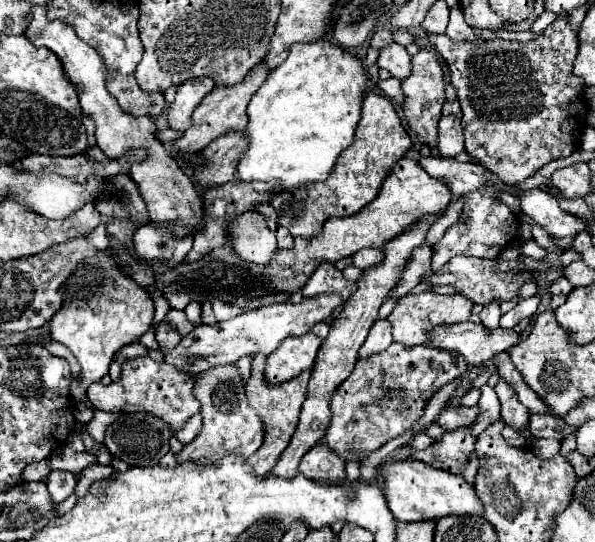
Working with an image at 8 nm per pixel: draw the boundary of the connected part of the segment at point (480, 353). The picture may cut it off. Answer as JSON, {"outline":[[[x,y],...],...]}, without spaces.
{"outline":[[[462,322],[448,328],[436,328],[426,344],[444,350],[456,350],[466,358],[468,364],[478,364],[494,358],[494,354],[498,352],[508,352],[510,346],[516,346],[520,342],[520,338],[522,334],[504,328],[496,328],[488,336],[482,324]]]}

